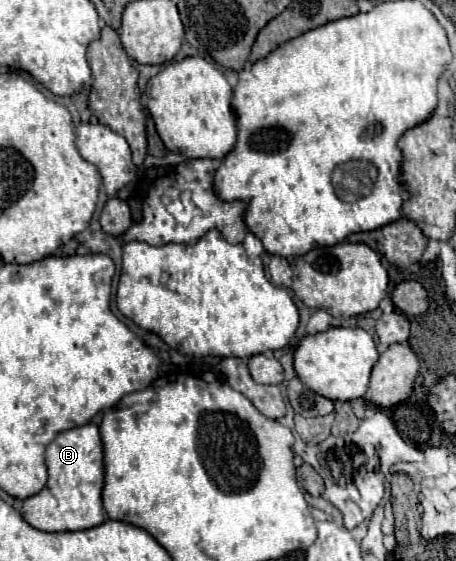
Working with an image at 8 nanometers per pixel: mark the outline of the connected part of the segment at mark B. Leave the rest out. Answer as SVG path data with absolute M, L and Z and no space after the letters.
M84 424L60 432L46 448L48 482L46 486L24 500L24 520L44 532L86 530L104 522L102 488L104 488L104 448L96 424Z

